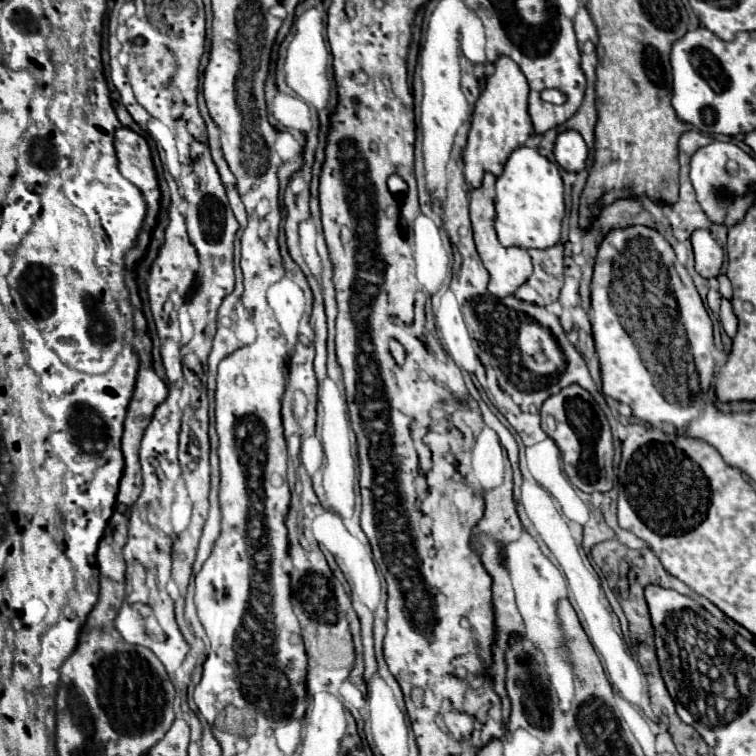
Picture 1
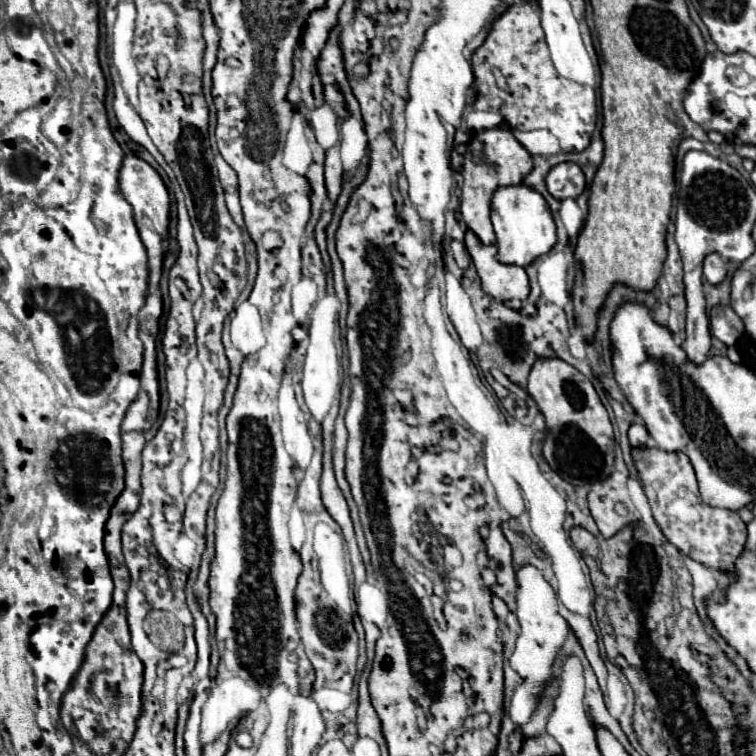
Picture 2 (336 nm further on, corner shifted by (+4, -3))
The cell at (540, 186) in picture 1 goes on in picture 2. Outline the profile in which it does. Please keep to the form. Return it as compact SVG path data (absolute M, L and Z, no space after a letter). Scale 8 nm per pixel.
M525 184L505 186L495 190L493 202L491 202L491 222L495 228L497 248L499 248L497 260L501 264L515 264L525 268L535 258L547 254L557 240L555 222L545 198Z

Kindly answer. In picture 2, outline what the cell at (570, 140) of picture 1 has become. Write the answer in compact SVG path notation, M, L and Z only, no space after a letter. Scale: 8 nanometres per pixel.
M563 162L563 164L553 166L553 170L549 170L545 184L547 184L549 194L555 200L559 200L559 202L563 202L567 198L575 200L585 188L585 176L581 174L581 168L577 164Z

